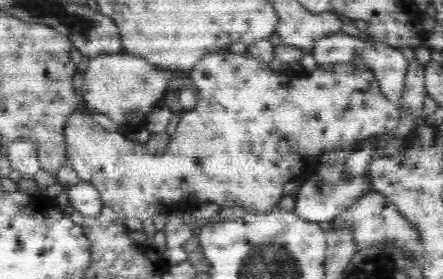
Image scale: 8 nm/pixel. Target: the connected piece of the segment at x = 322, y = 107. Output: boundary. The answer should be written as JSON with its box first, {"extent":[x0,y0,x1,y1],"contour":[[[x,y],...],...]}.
{"extent":[63,51,401,220],"contour":[[[223,51],[208,53],[187,74],[191,79],[191,83],[198,89],[198,102],[193,109],[184,112],[174,122],[170,130],[170,142],[163,155],[149,154],[146,143],[135,142],[118,131],[108,132],[92,119],[85,107],[77,108],[67,123],[65,123],[63,134],[65,134],[67,159],[71,167],[78,173],[82,181],[89,182],[97,188],[104,205],[109,206],[117,214],[117,217],[122,220],[131,219],[131,217],[145,220],[149,219],[149,217],[153,218],[160,213],[169,215],[173,211],[192,211],[197,209],[201,203],[216,203],[221,208],[239,205],[239,207],[244,207],[245,209],[267,212],[267,209],[273,209],[277,206],[281,197],[284,196],[284,187],[289,181],[295,179],[295,177],[301,177],[301,175],[308,176],[310,171],[319,165],[319,157],[323,155],[323,152],[329,153],[329,151],[334,149],[352,149],[355,143],[359,143],[367,139],[367,137],[388,134],[392,129],[396,129],[401,119],[399,106],[397,103],[389,101],[388,97],[385,97],[385,94],[378,86],[374,72],[368,68],[368,62],[361,57],[355,57],[353,61],[345,63],[319,64],[317,69],[311,73],[303,72],[303,76],[299,76],[292,71],[288,73],[275,71],[269,67],[268,62],[261,61],[249,53],[234,54],[229,51]]]}

